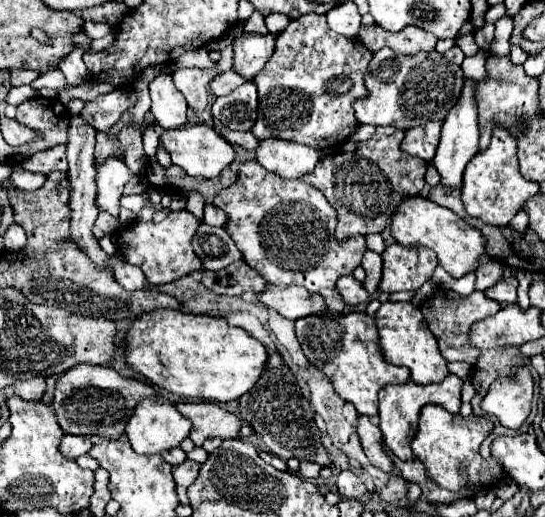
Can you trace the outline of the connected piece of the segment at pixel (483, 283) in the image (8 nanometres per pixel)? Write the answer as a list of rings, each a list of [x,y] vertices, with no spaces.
[[[491,259],[487,265],[479,267],[475,271],[477,275],[477,283],[475,283],[475,289],[481,289],[481,291],[487,291],[491,285],[495,285],[497,281],[503,279],[503,265],[495,259]]]

